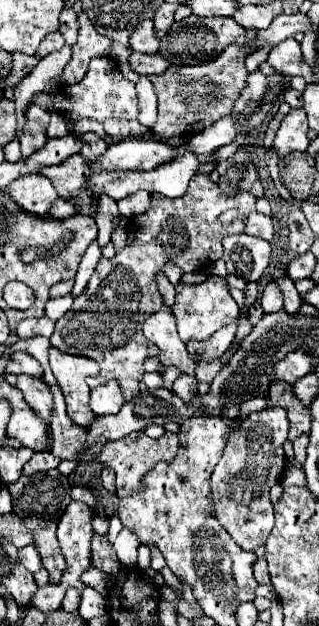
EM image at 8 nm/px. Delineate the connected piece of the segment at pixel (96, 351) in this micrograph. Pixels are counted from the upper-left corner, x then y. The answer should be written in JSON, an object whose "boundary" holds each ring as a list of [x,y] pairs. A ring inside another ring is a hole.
{"boundary":[[[195,174],[185,196],[167,198],[151,194],[151,208],[129,220],[127,246],[117,252],[115,258],[99,260],[85,292],[81,292],[73,308],[57,320],[55,332],[51,334],[51,346],[67,354],[91,358],[99,364],[99,374],[87,380],[91,388],[105,384],[105,380],[121,380],[125,400],[137,396],[139,382],[145,374],[143,360],[157,356],[157,346],[149,342],[141,330],[145,318],[163,308],[163,298],[153,282],[155,274],[161,272],[167,262],[175,262],[185,272],[193,272],[219,260],[223,254],[221,240],[229,234],[241,234],[249,212],[255,210],[255,196],[242,192],[227,195],[219,190],[209,174]],[[229,208],[244,214],[233,224],[221,224],[219,216]]]}

